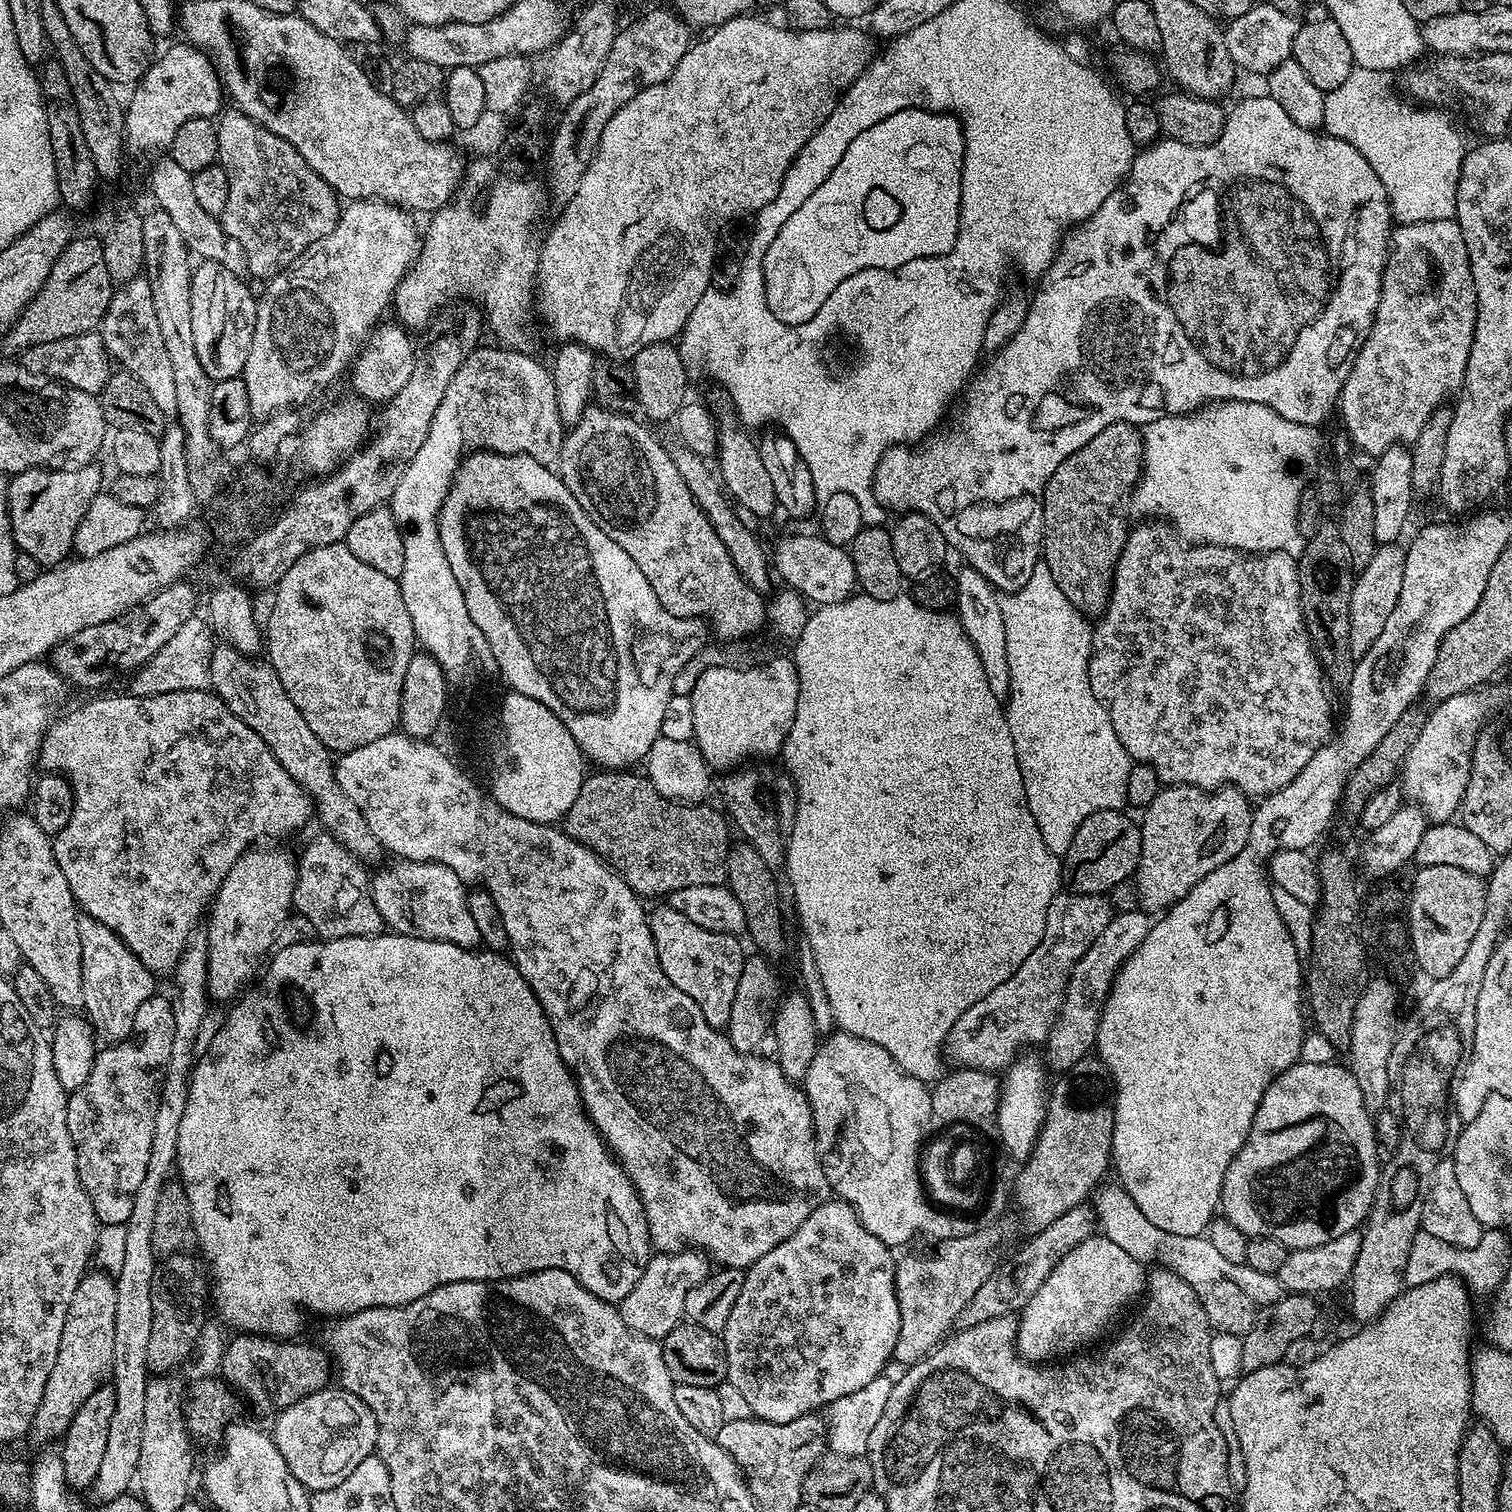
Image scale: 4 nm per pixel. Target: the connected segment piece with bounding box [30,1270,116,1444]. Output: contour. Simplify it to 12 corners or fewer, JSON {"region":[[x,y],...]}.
{"region":[[78,1282],[31,1439],[59,1441],[114,1362],[116,1282]]}

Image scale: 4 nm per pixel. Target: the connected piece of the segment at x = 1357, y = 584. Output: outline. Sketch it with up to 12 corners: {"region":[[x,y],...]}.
{"region":[[1380,544],[1355,573],[1349,648],[1382,634],[1406,570],[1405,549]]}

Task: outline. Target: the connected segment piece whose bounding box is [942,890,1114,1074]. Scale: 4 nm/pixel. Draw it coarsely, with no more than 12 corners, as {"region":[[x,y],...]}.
{"region":[[1053,898],[1044,937],[949,1030],[953,1065],[996,1074],[1047,1037],[1074,966],[1113,918]]}

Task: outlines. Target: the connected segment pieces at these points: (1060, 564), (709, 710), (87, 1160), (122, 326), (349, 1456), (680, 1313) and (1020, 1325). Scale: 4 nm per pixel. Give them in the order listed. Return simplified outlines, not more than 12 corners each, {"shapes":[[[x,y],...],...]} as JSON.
{"shapes":[[[1111,424],[1046,482],[1042,563],[1086,618],[1112,599],[1142,464]],[[791,657],[706,668],[688,697],[714,770],[777,755],[796,717]],[[153,994],[68,1098],[101,1225],[127,1225],[154,1142],[174,1010]],[[151,283],[112,296],[98,329],[108,355],[176,412],[174,370]],[[339,1386],[279,1413],[270,1435],[309,1493],[350,1478],[380,1427]],[[699,1250],[656,1252],[619,1301],[631,1332],[663,1341],[709,1271]],[[1104,1235],[1078,1242],[1018,1312],[1015,1349],[1091,1342],[1146,1288]]]}

